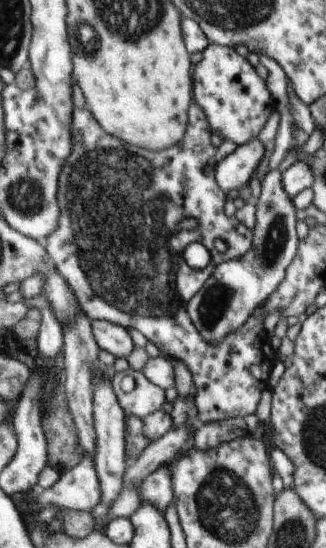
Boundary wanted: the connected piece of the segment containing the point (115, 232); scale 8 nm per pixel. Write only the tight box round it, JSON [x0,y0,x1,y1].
[45,103,280,425]

